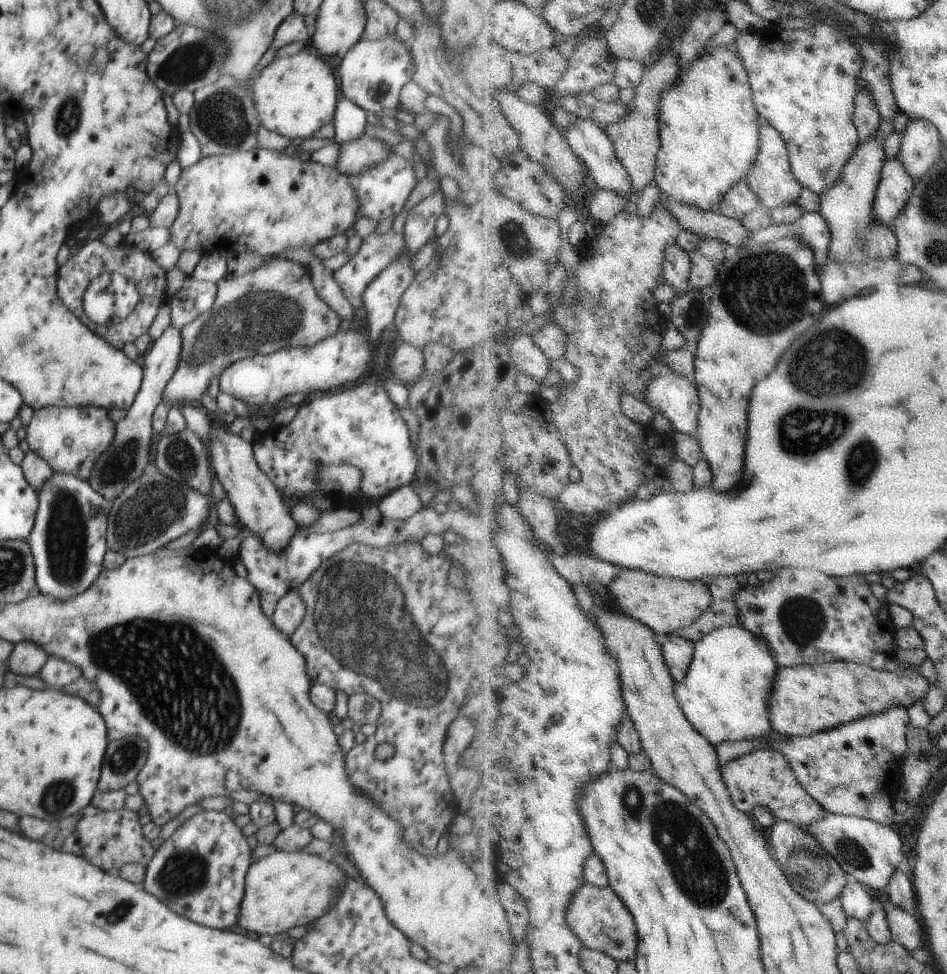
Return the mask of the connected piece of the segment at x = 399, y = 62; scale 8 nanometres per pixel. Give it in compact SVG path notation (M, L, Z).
M396 34L382 36L380 40L361 37L340 62L340 90L348 100L358 104L366 112L394 111L400 107L400 90L413 78L415 70L409 45L402 43Z

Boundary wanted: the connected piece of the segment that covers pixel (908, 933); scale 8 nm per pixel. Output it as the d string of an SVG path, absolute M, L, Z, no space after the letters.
M892 901L886 906L886 910L888 910L894 941L903 944L912 951L922 948L924 946L924 928L914 913L910 914Z

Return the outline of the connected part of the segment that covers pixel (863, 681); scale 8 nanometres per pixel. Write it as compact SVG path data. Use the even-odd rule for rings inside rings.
M844 661L782 667L770 698L770 714L776 731L796 738L812 738L842 724L884 714L890 708L910 708L916 702L925 703L929 687L924 671L906 664L894 671Z

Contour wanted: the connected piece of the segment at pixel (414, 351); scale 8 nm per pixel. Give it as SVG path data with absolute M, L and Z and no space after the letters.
M399 340L393 349L394 354L390 357L391 373L394 378L409 387L425 370L422 349Z

